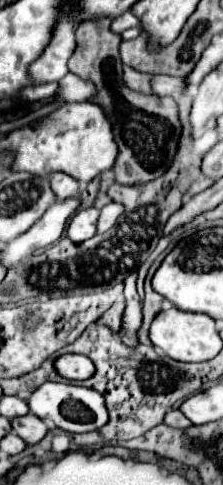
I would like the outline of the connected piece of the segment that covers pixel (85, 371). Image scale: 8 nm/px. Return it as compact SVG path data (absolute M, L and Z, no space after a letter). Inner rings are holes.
M62 354L54 360L56 372L66 380L88 380L94 372L94 364L88 356L80 354Z

